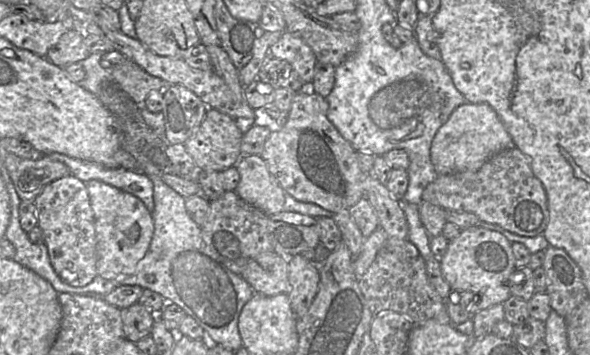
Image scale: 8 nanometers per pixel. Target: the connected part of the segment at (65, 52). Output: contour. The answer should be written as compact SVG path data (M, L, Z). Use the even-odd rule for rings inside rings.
M69 30L49 49L45 58L53 65L63 68L69 64L79 63L89 55L91 54L84 44L83 36L75 30Z

